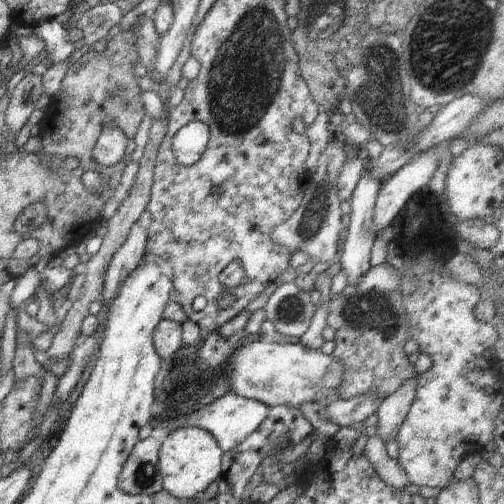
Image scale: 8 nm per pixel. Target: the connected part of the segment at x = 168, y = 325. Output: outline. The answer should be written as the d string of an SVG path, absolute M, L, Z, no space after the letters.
M164 319L156 325L153 341L156 352L163 357L166 364L179 356L180 348L184 346L182 338L183 328L180 323Z

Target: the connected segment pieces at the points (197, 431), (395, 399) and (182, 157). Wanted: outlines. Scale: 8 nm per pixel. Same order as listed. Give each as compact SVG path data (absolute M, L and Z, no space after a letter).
M178 427L170 431L159 450L163 488L181 503L204 493L220 474L223 450L212 433L196 427Z
M408 379L403 385L399 386L398 391L389 394L377 408L378 416L377 433L385 441L388 436L396 436L400 430L404 418L409 413L412 401L415 397L414 381Z
M192 121L178 129L171 139L176 160L185 167L196 164L208 146L209 128L200 121Z

